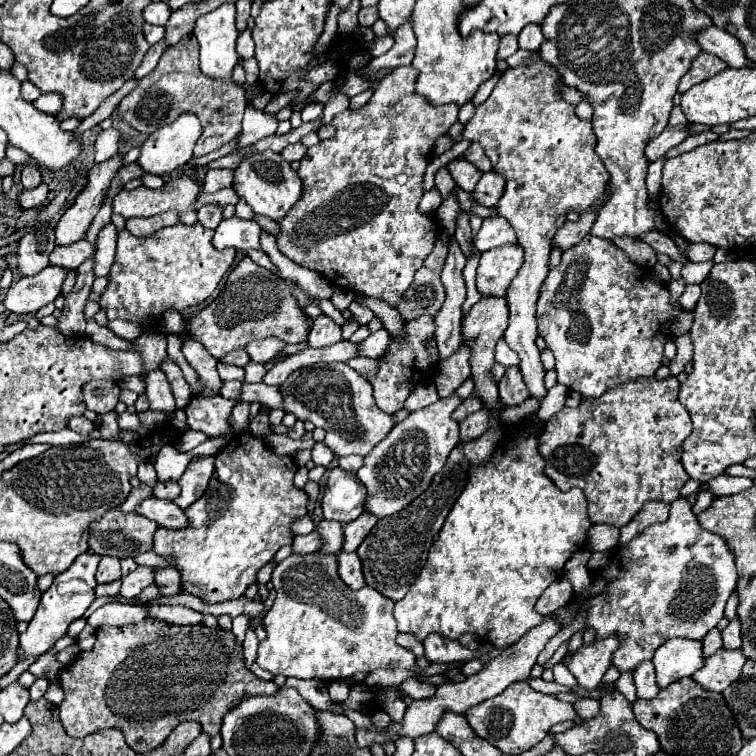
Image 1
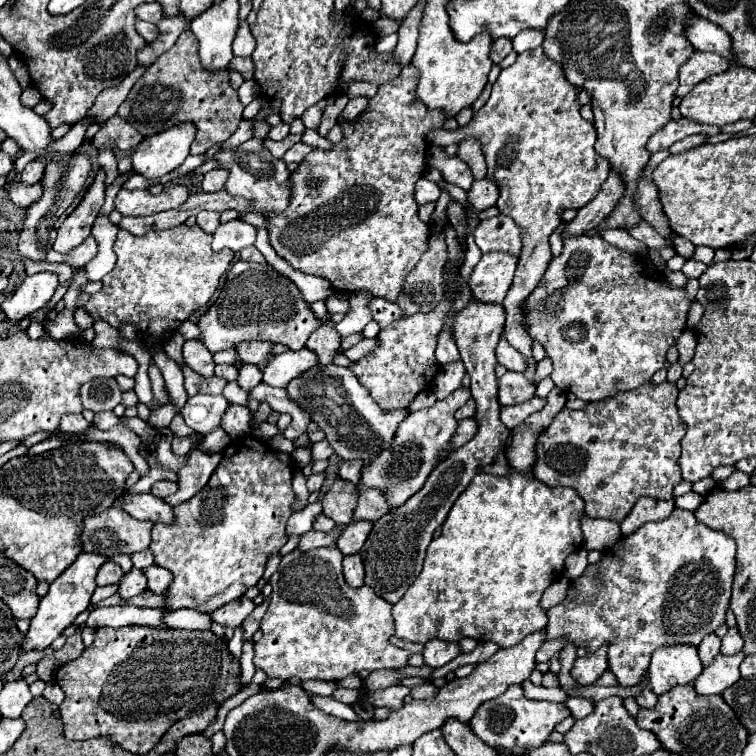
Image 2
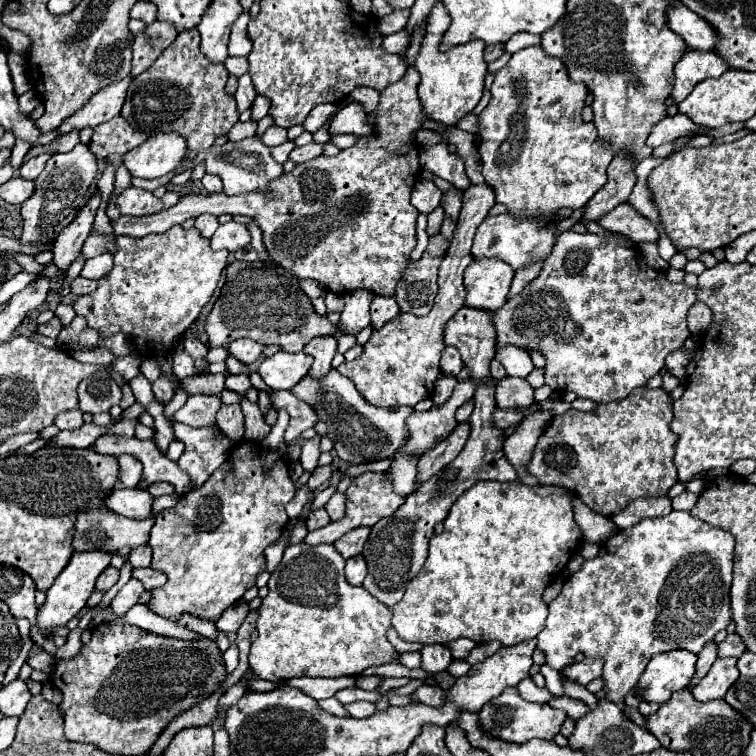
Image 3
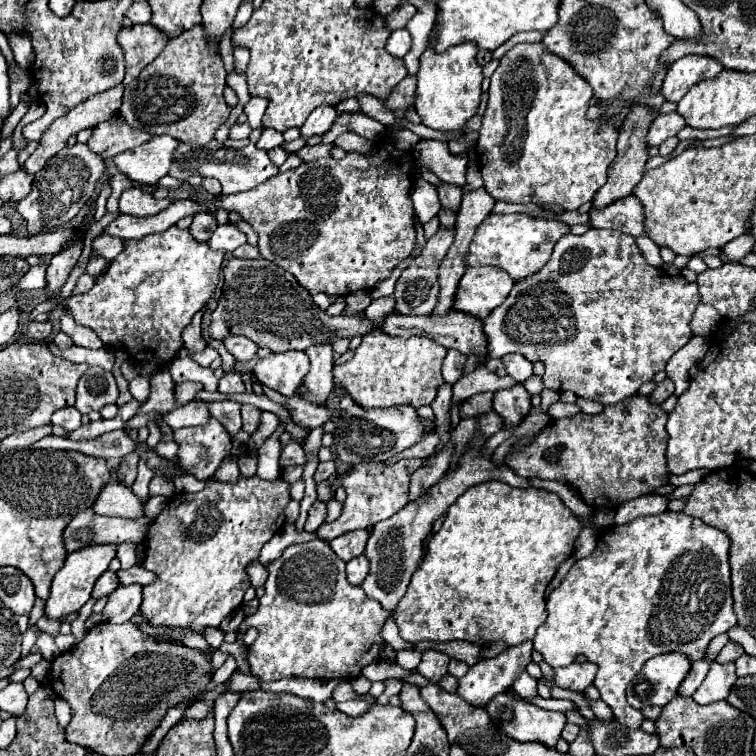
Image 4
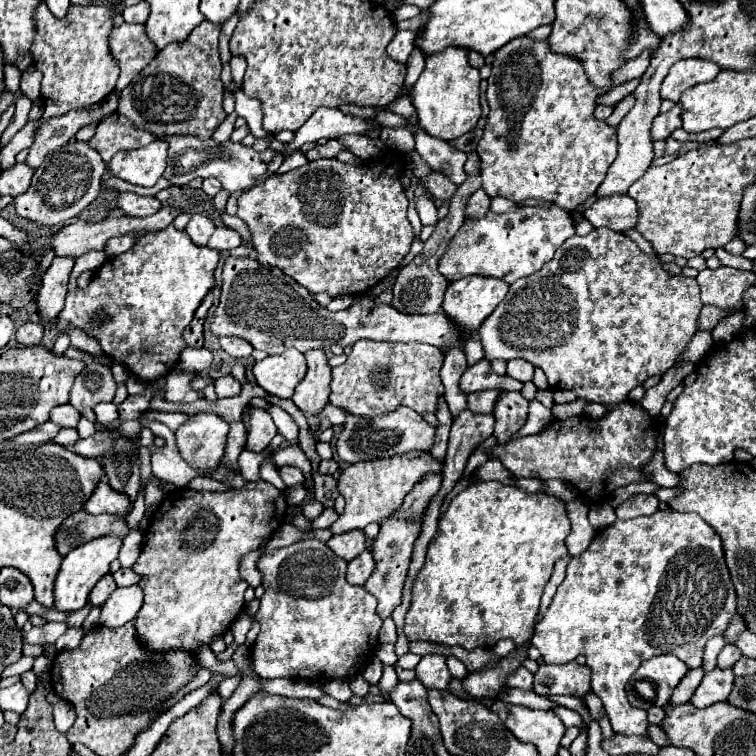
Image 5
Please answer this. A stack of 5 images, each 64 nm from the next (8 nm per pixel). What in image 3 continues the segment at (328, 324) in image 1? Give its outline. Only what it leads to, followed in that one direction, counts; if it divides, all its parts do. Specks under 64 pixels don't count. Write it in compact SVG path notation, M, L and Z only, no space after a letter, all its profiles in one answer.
M332 336L314 338L312 344L308 344L304 348L304 352L314 358L314 364L308 372L308 376L314 380L322 380L332 368L332 358L336 354L336 338L332 338Z

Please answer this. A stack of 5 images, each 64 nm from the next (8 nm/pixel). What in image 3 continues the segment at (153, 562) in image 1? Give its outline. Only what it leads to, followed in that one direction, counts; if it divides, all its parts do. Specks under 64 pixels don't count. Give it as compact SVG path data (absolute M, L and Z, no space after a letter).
M146 544L146 546L138 546L138 548L134 548L134 550L130 552L130 564L132 564L132 568L148 566L150 560L152 560L152 550L150 550L148 544Z

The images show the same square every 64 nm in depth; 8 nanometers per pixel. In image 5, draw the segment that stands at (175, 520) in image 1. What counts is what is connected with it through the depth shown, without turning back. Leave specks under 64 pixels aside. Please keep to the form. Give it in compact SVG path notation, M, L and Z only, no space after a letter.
M100 480L100 484L96 486L96 492L92 492L90 500L86 500L84 510L88 514L118 514L124 516L130 512L130 500L120 494L114 492L106 480Z

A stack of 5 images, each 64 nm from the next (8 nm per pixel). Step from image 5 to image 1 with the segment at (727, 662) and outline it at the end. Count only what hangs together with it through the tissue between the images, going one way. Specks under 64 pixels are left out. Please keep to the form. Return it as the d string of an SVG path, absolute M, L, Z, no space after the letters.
M734 618L728 628L722 632L722 640L724 640L724 648L728 650L736 650L742 646L742 638L740 638L740 620Z

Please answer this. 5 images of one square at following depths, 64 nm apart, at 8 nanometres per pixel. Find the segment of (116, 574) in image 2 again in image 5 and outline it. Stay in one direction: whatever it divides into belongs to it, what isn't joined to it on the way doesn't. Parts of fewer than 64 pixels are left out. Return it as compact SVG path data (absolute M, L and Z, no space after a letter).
M108 574L108 576L104 576L104 578L92 588L88 600L90 600L92 606L102 606L114 590L116 590L116 582L112 580L112 574Z

